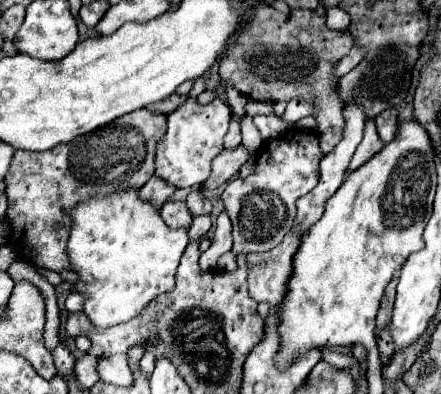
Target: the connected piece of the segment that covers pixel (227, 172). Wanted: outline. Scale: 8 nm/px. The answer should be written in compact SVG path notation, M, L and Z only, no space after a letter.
M238 146L236 150L222 150L214 162L212 162L212 174L210 178L204 182L206 188L218 188L220 184L228 182L232 176L238 174L240 166L248 160L250 152L244 146Z

